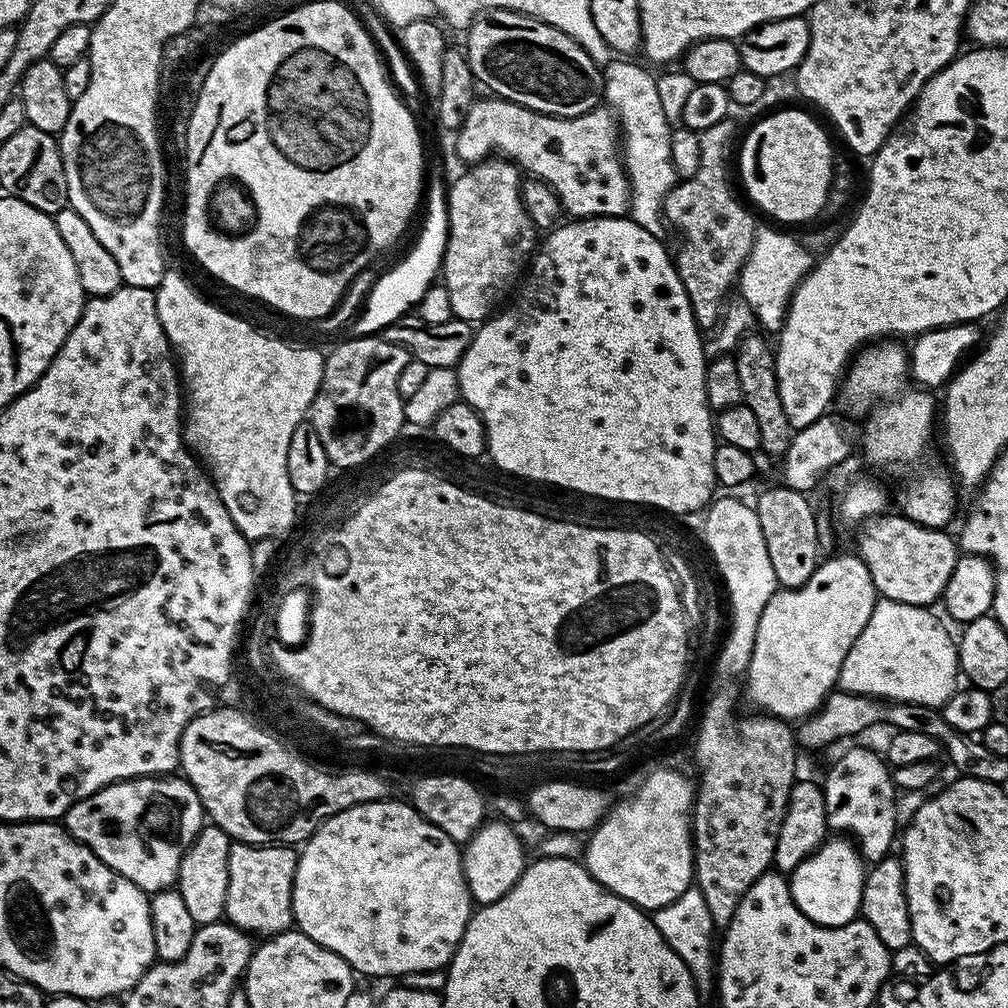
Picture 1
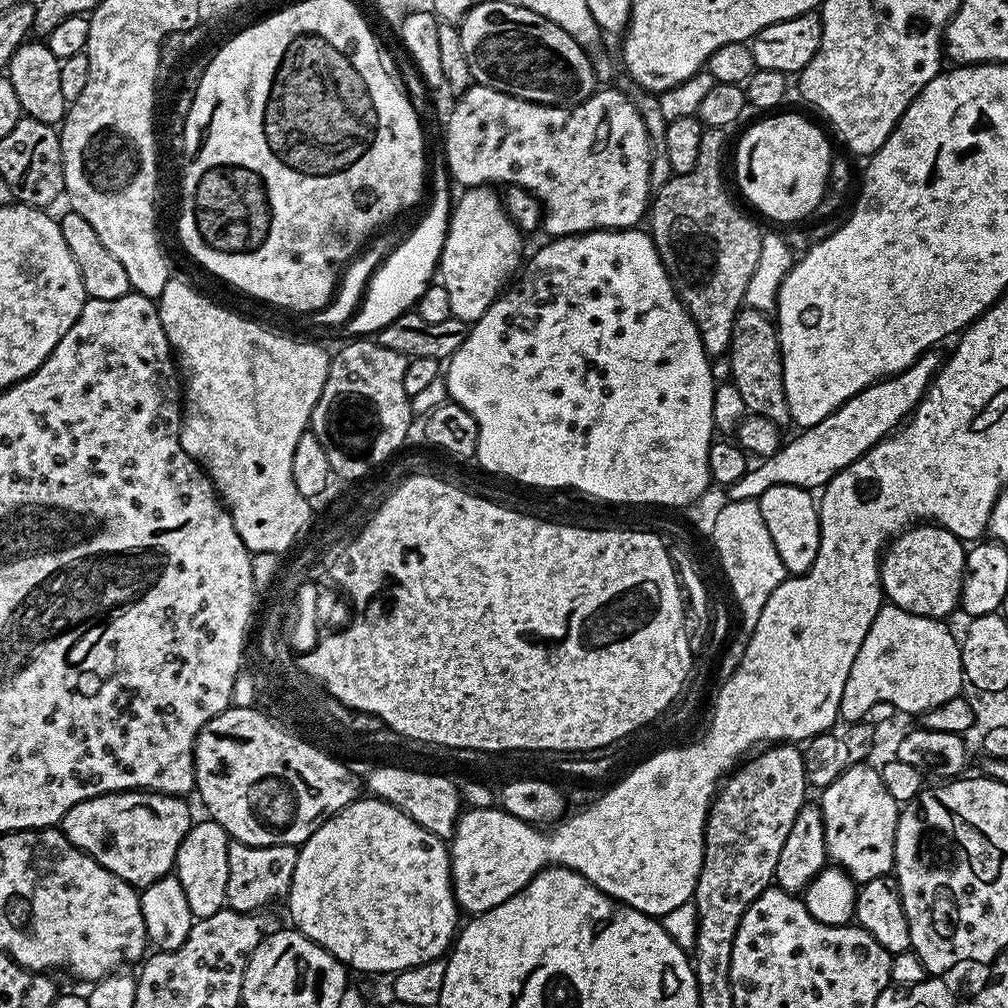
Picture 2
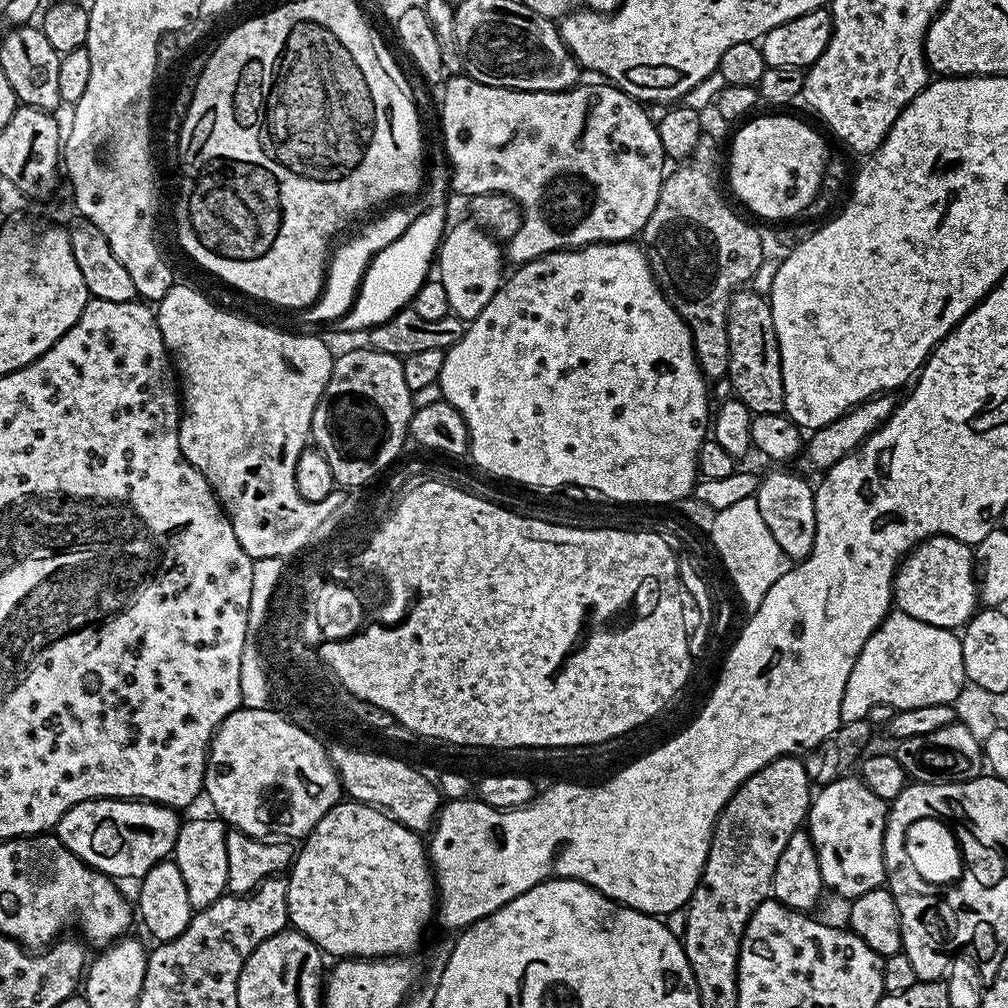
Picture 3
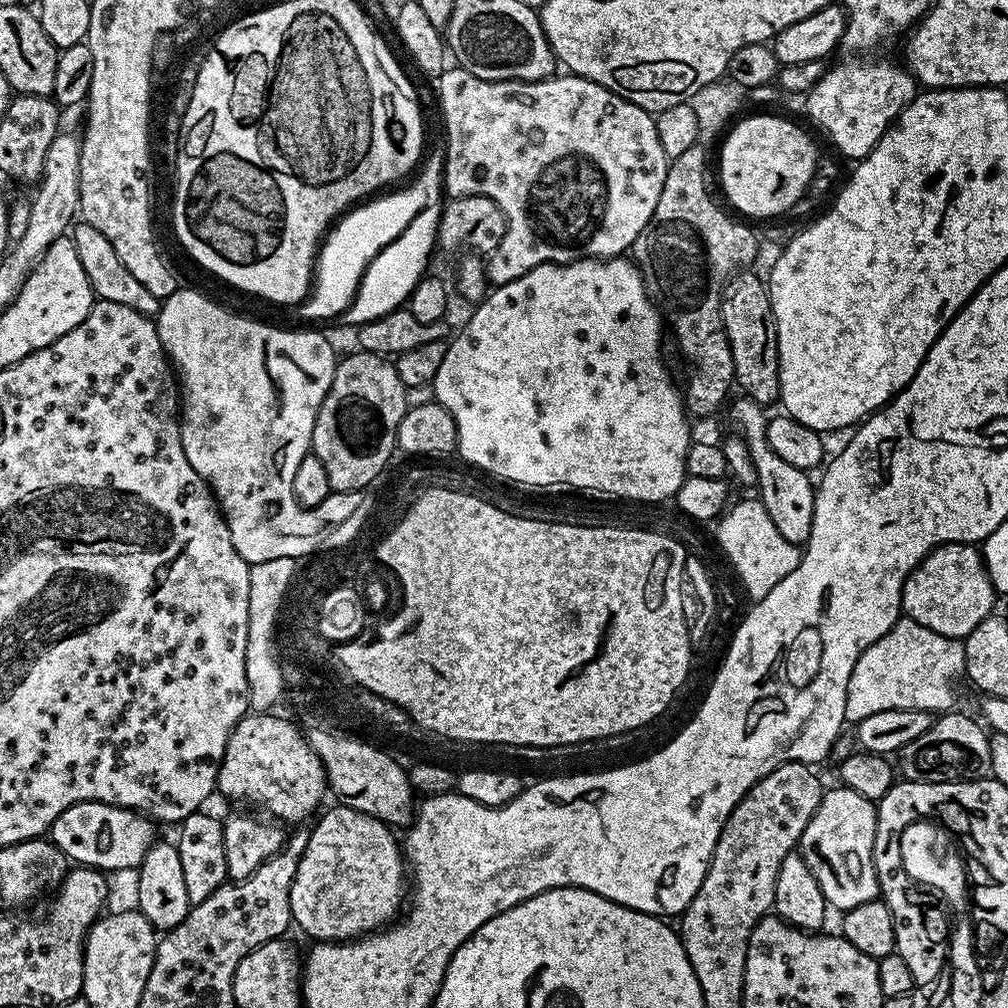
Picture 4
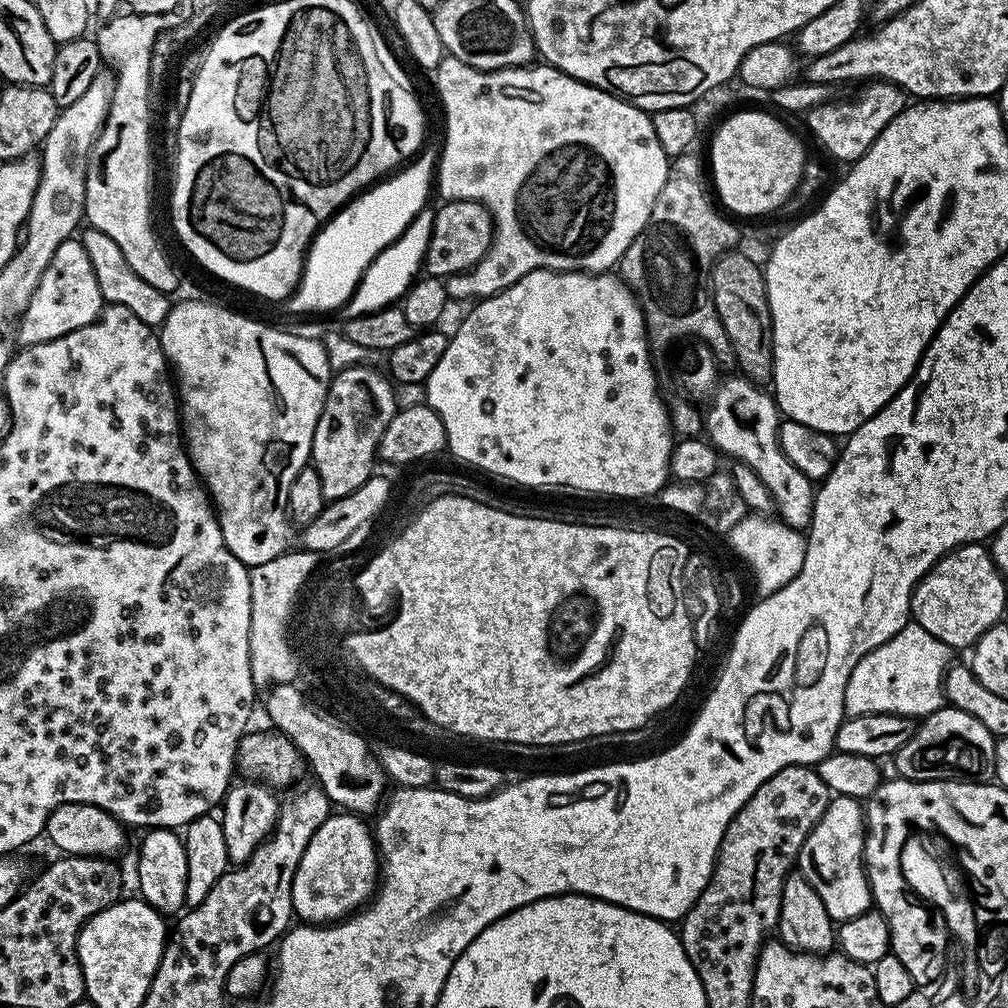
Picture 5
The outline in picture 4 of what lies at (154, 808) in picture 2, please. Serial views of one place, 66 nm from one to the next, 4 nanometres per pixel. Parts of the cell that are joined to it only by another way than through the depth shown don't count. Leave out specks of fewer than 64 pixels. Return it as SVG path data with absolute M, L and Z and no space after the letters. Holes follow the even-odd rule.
M87 800L58 814L50 829L50 839L63 850L69 861L113 874L112 872L120 872L123 868L139 869L152 845L157 843L155 827L157 825L149 817L130 808Z

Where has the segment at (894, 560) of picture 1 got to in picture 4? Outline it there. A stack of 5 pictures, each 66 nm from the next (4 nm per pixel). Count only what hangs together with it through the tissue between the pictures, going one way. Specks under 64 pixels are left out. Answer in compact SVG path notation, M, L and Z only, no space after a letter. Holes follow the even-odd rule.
M941 544L906 578L900 606L907 619L934 630L934 634L963 641L964 637L970 634L970 630L978 626L978 622L993 615L995 608L992 607L995 606L996 600L998 600L998 593L992 589L981 549L975 544Z

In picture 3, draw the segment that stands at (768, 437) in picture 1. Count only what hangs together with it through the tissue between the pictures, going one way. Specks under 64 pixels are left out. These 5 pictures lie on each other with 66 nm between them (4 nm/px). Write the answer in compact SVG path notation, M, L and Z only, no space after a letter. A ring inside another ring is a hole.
M753 290L736 292L728 300L726 334L730 338L730 362L727 383L732 383L735 399L757 416L784 412L784 383L778 334L774 330L774 314L767 295Z

